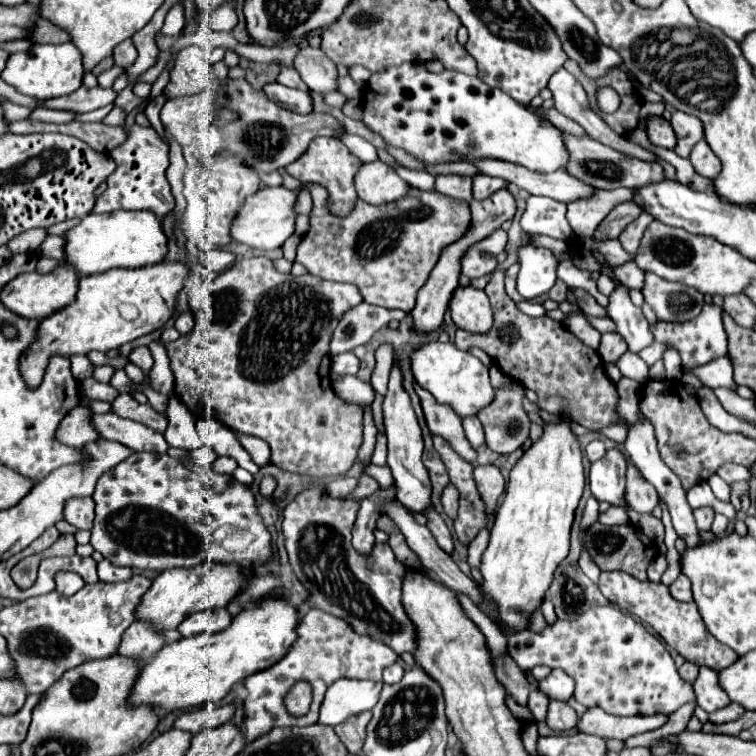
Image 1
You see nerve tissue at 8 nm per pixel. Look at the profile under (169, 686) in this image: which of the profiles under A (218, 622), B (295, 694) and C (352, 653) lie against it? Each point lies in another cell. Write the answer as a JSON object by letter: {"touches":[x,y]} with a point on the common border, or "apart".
{"A":{"touches":[210,632]},"B":"apart","C":{"touches":[283,656]}}

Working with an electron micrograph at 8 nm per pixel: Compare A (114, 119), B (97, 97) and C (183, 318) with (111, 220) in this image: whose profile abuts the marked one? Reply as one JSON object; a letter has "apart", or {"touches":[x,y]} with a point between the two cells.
{"A":"apart","B":"apart","C":"apart"}

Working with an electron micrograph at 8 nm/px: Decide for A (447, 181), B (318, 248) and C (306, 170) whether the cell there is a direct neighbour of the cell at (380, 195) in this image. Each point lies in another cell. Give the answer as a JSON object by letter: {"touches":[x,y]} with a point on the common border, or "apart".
{"A":"apart","B":{"touches":[384,202]},"C":{"touches":[353,181]}}

